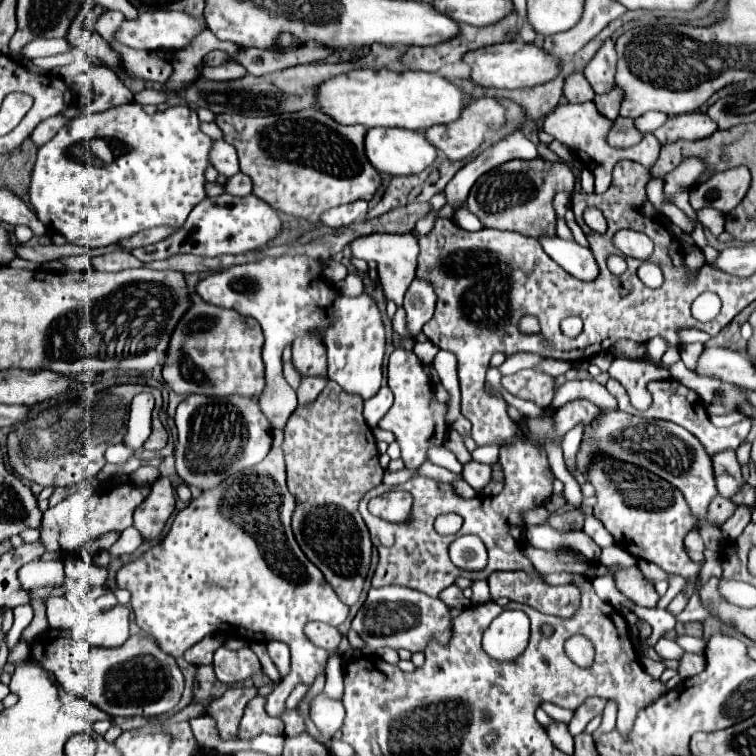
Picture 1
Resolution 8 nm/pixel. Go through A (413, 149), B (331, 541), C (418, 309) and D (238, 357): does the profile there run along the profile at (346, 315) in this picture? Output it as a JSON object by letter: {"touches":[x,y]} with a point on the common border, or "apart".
{"A":"apart","B":{"touches":[345,390]},"C":"apart","D":{"touches":[253,319]}}

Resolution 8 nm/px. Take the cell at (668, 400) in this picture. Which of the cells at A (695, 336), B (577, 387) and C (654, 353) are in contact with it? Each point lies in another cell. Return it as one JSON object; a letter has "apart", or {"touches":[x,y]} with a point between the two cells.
{"A":"apart","B":{"touches":[612,396]},"C":"apart"}

